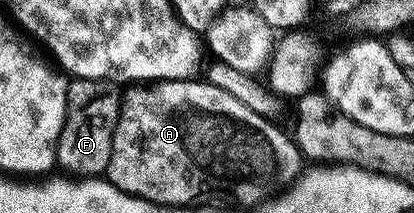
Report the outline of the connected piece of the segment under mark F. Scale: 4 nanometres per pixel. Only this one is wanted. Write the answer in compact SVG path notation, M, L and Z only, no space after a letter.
M75 78L68 83L67 113L59 142L55 145L55 158L60 169L81 178L99 178L106 173L113 150L113 130L117 126L120 99L120 89L110 80Z

